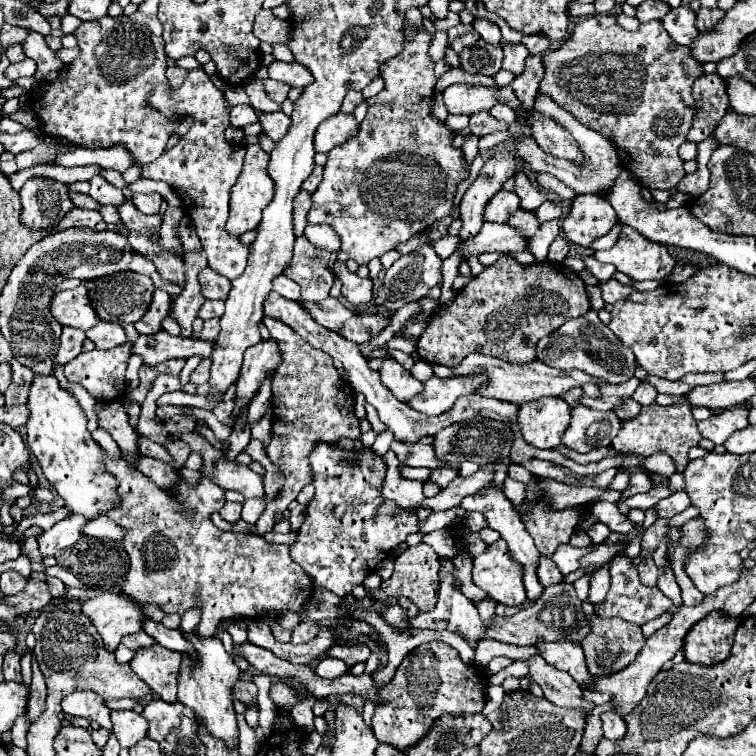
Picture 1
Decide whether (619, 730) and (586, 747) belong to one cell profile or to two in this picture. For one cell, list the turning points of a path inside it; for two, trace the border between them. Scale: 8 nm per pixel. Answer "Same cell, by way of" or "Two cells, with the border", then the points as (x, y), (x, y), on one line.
Two cells, with the border (603, 737), (604, 730), (602, 730), (602, 720), (600, 720), (600, 714), (602, 714), (602, 712), (613, 711)

